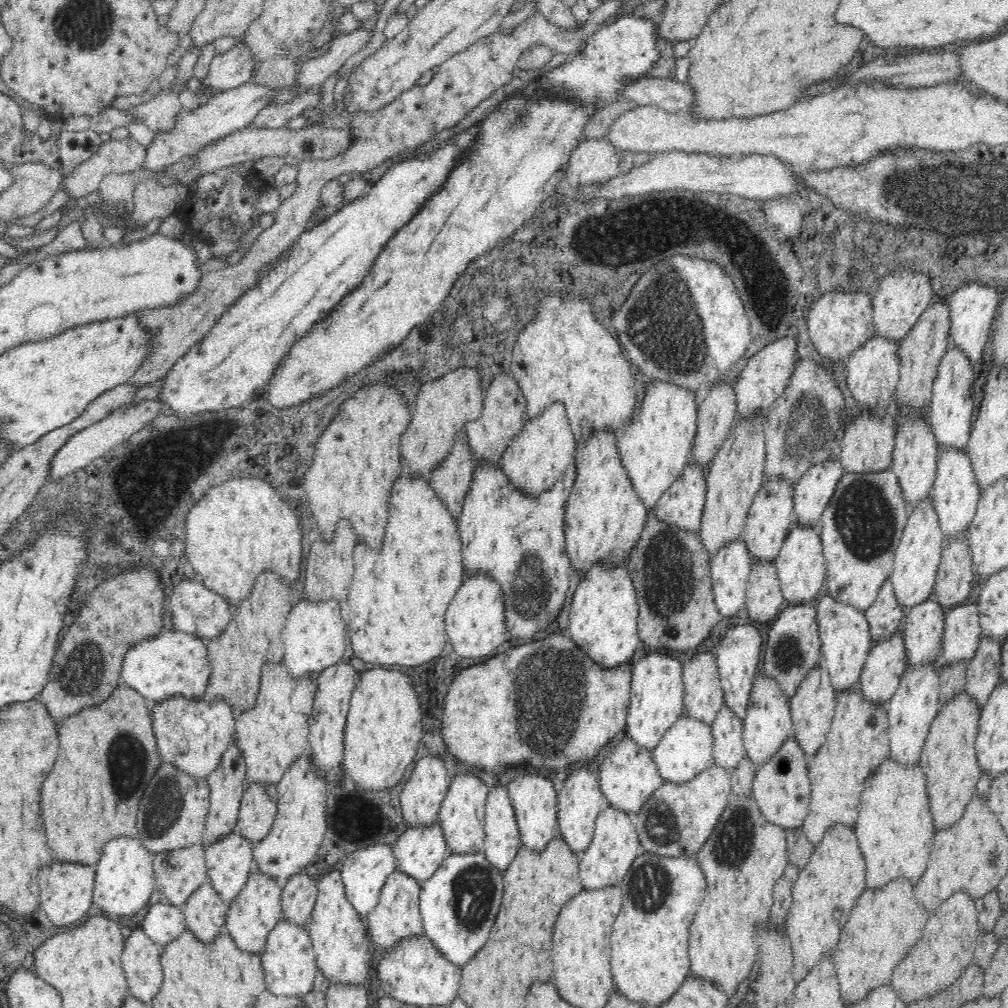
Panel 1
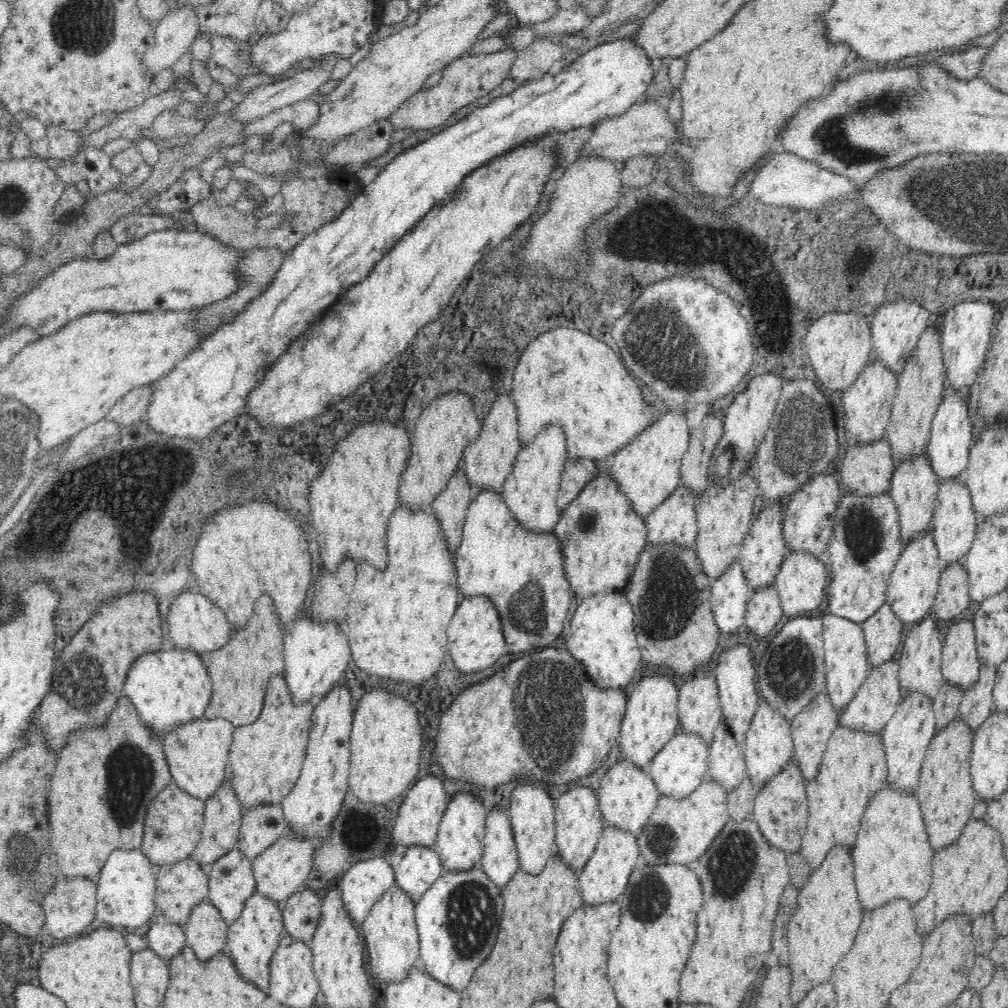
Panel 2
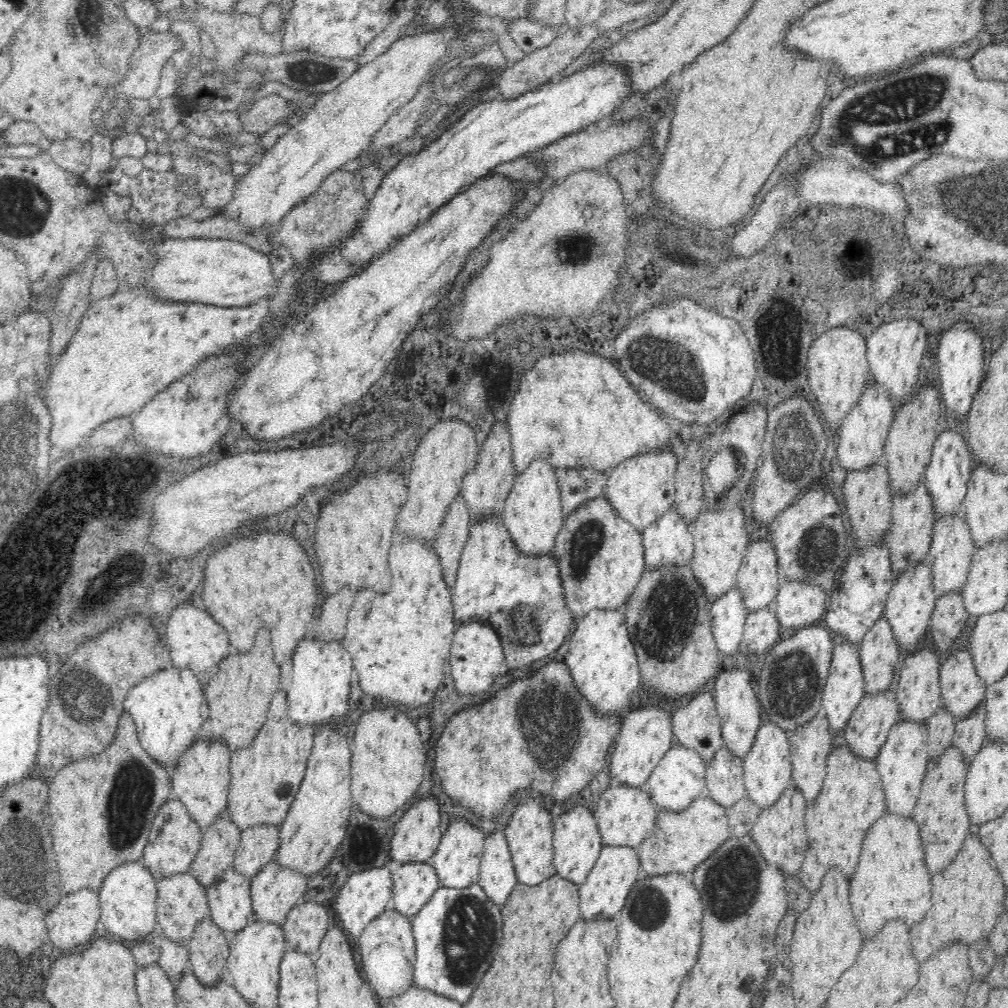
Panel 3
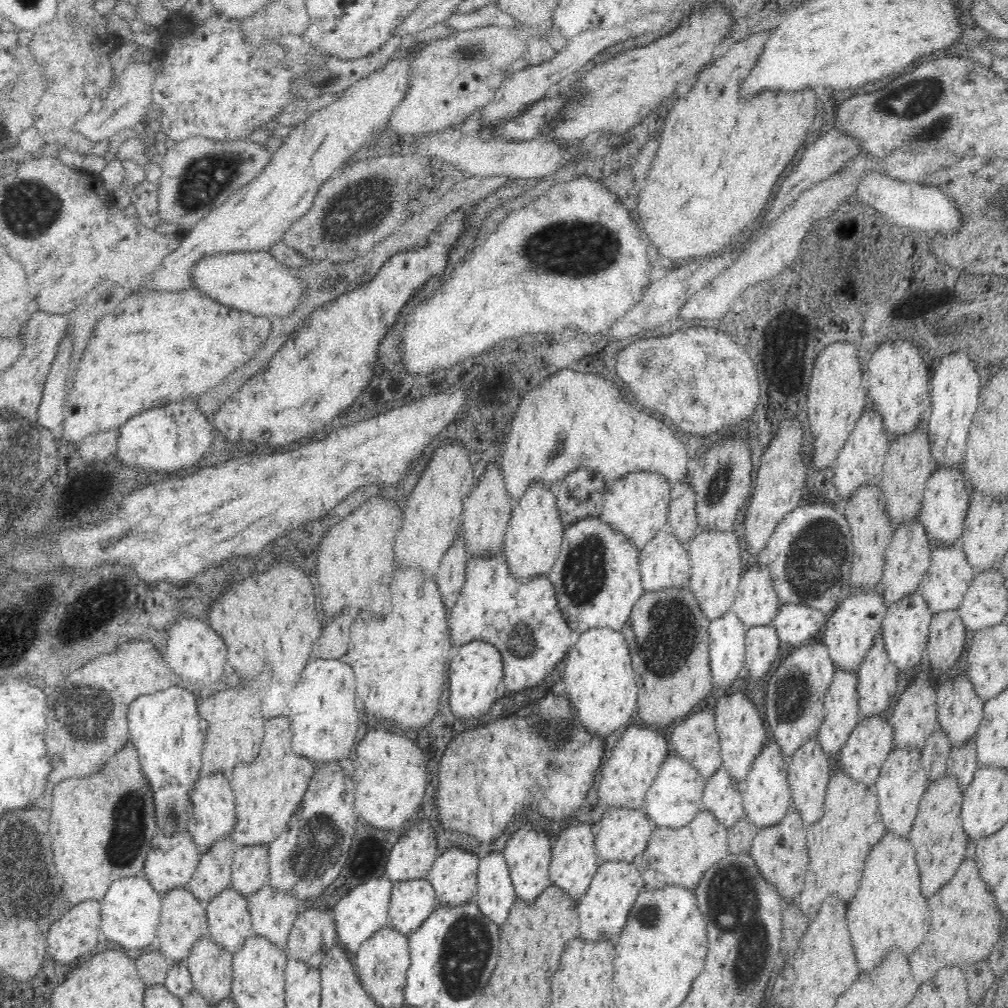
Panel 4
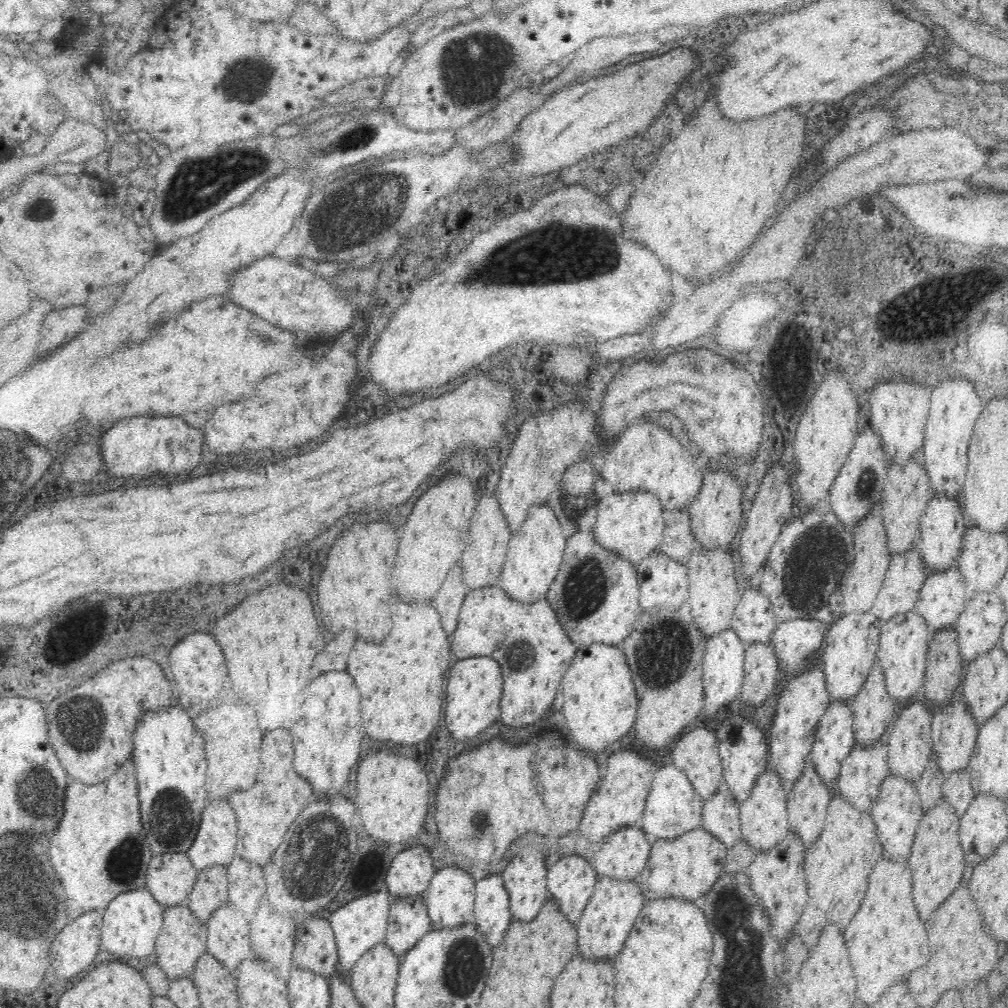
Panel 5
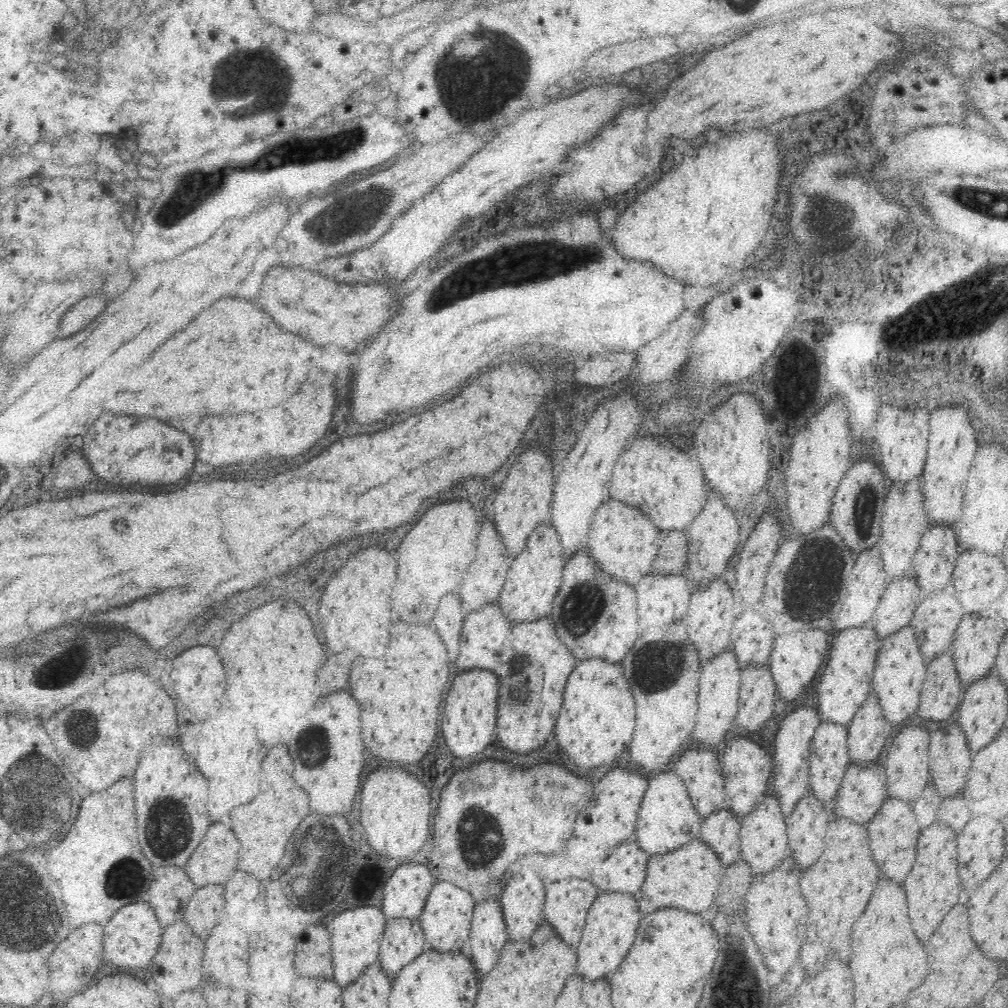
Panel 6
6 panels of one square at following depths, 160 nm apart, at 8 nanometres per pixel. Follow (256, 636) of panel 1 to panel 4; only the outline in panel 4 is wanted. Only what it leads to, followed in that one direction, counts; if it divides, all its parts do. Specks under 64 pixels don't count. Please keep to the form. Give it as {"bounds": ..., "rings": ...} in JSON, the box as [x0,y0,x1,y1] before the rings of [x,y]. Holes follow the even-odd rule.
{"bounds":[198,688,266,774],"rings":[[[222,688],[222,692],[208,696],[208,700],[204,700],[202,706],[198,706],[200,716],[209,724],[202,754],[201,768],[204,774],[208,774],[208,770],[232,772],[236,764],[242,764],[242,762],[250,764],[256,760],[260,742],[264,738],[266,720],[264,716],[248,716],[248,714],[258,714],[258,710],[260,710],[258,688]]]}

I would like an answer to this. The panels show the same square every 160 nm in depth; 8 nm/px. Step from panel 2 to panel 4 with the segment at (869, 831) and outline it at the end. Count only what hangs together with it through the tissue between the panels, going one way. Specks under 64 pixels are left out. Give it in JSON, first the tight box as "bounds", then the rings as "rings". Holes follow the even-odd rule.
{"bounds":[848,834,930,970],"rings":[[[886,834],[866,858],[860,890],[848,906],[848,930],[860,970],[879,966],[890,948],[899,948],[908,958],[922,944],[918,938],[920,930],[926,932],[930,924],[930,910],[920,894],[920,872],[914,856],[916,852],[908,840]]]}

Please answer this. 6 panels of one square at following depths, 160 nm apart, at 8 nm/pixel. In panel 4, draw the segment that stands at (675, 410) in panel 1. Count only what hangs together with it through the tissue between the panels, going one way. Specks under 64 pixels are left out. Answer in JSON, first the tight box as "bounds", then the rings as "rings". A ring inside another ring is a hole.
{"bounds":[598,470,671,550],"rings":[[[647,470],[636,471],[624,474],[606,488],[598,517],[641,550],[659,531],[667,528],[670,499],[671,485],[664,475]]]}

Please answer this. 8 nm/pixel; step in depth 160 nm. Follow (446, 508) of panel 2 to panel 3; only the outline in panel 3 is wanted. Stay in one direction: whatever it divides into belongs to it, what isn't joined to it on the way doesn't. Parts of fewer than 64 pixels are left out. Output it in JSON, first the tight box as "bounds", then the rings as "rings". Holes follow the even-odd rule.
{"bounds":[434,492,472,588],"rings":[[[460,492],[456,498],[452,498],[452,504],[448,504],[448,510],[446,510],[446,516],[444,516],[436,546],[434,546],[440,556],[440,564],[444,570],[444,582],[448,588],[452,588],[456,580],[460,554],[466,546],[472,524],[469,518],[467,504]]]}

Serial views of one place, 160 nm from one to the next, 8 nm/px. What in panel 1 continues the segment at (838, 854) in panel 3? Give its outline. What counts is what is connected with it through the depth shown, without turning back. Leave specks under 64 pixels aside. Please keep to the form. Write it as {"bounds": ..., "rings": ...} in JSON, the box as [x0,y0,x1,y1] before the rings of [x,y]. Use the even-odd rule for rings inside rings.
{"bounds":[802,686,890,846],"rings":[[[858,686],[836,696],[835,714],[825,743],[816,754],[807,758],[812,798],[807,810],[810,814],[804,818],[802,827],[806,838],[814,846],[822,842],[830,826],[838,822],[850,826],[856,824],[864,782],[884,762],[890,750],[886,720],[887,704],[874,704],[872,708],[868,702],[862,702],[864,695]]]}

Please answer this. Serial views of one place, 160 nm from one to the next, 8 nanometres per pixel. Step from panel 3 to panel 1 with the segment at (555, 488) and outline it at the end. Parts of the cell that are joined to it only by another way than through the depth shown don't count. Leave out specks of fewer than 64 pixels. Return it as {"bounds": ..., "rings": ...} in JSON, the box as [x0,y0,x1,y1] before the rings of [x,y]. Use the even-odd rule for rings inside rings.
{"bounds":[500,402,577,496],"rings":[[[552,402],[536,418],[524,418],[520,432],[508,442],[508,448],[502,454],[500,467],[516,490],[538,496],[563,478],[564,470],[576,456],[577,444],[565,406],[561,402]]]}

